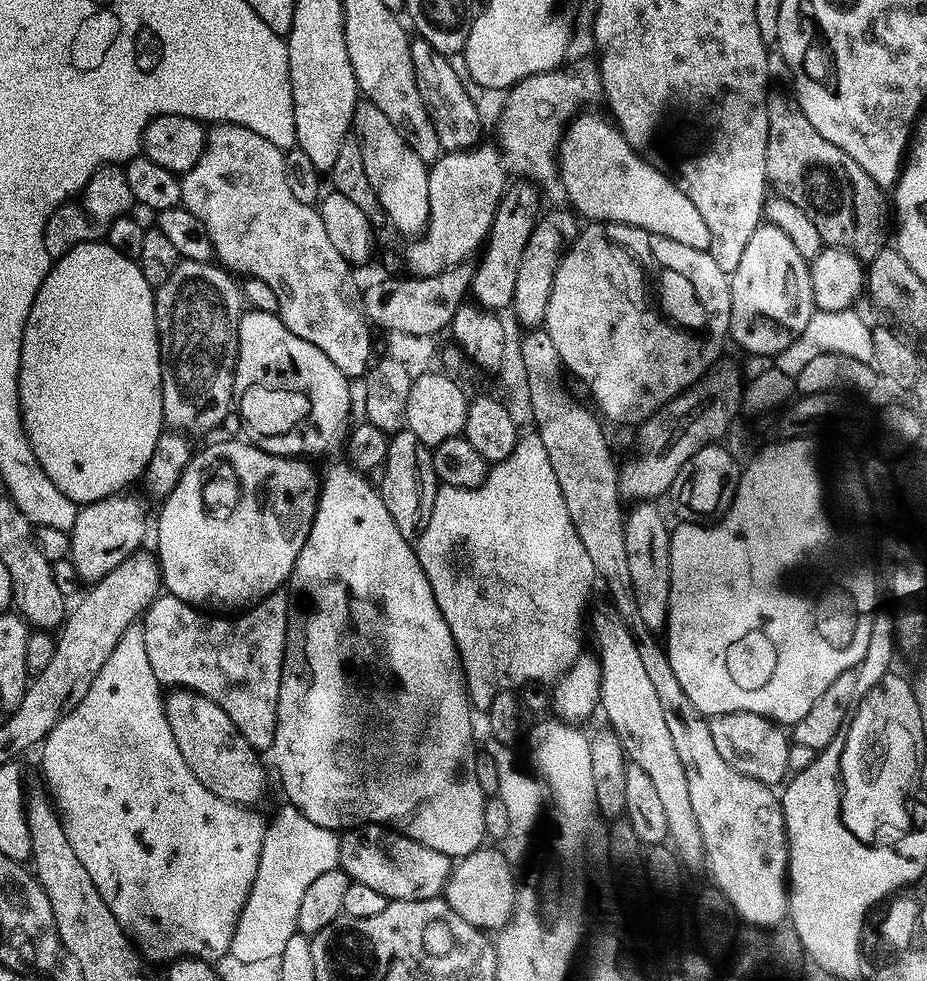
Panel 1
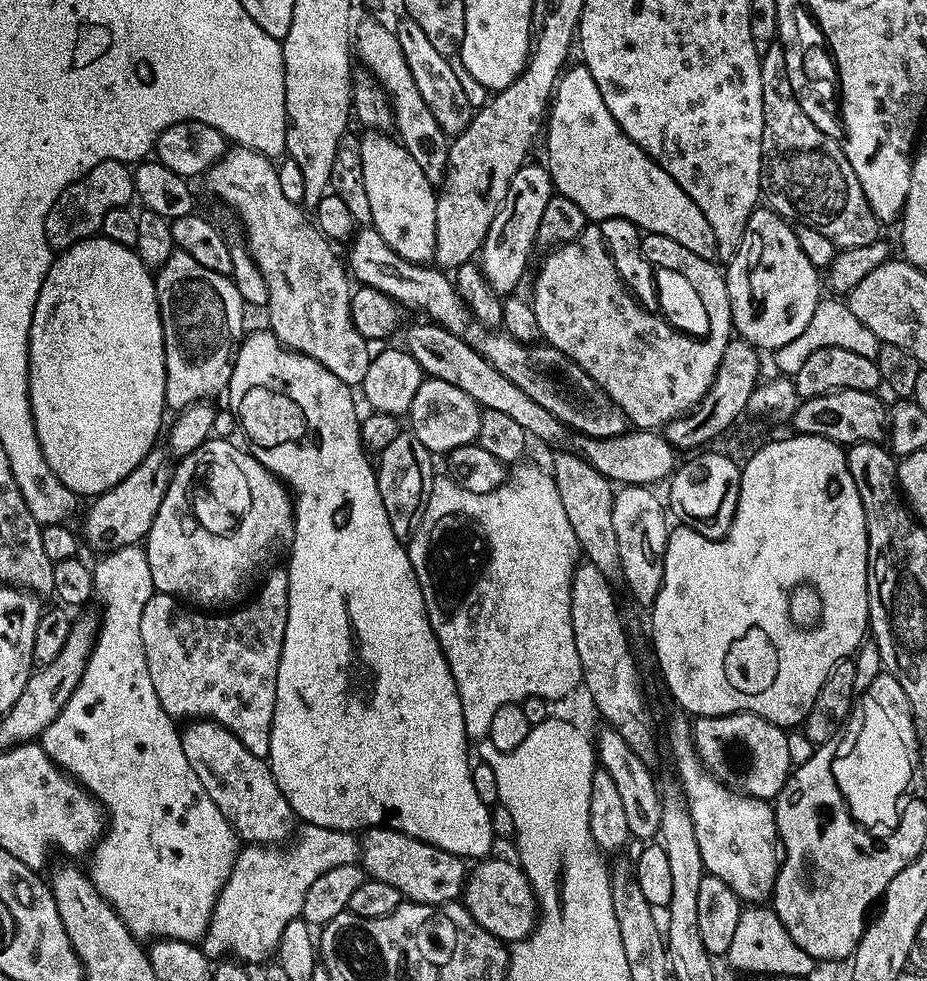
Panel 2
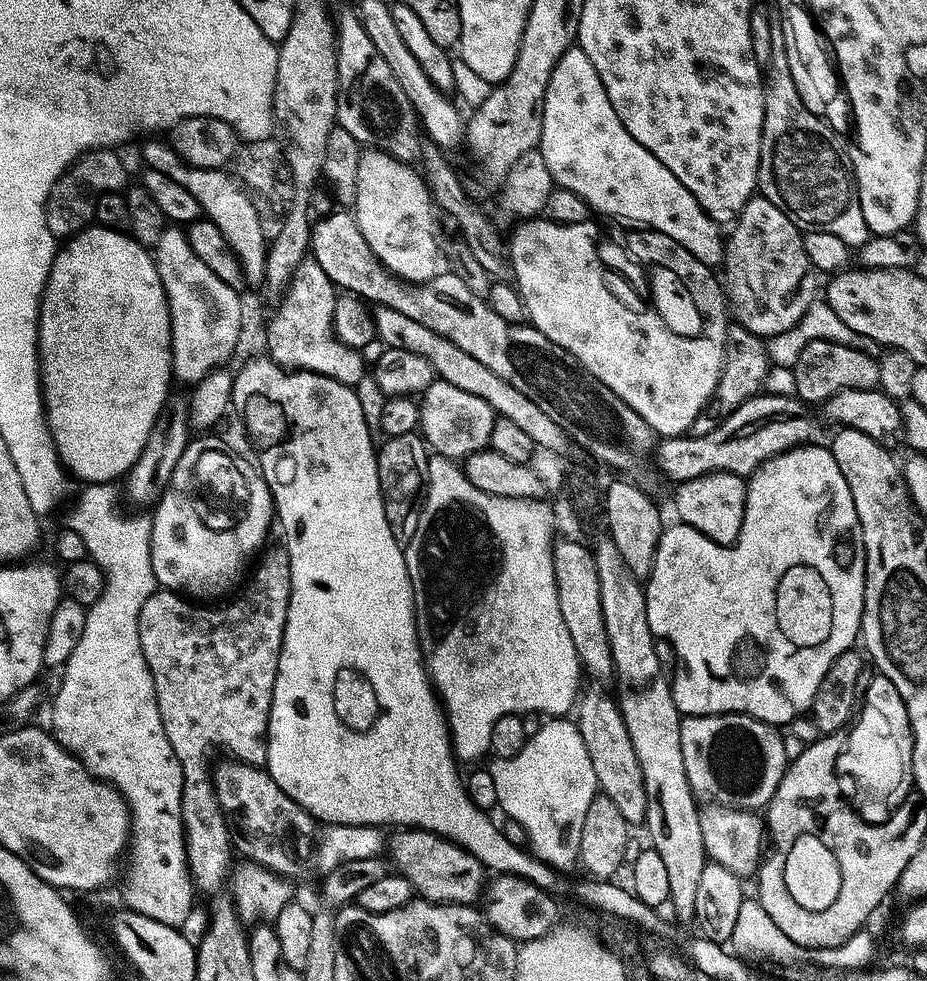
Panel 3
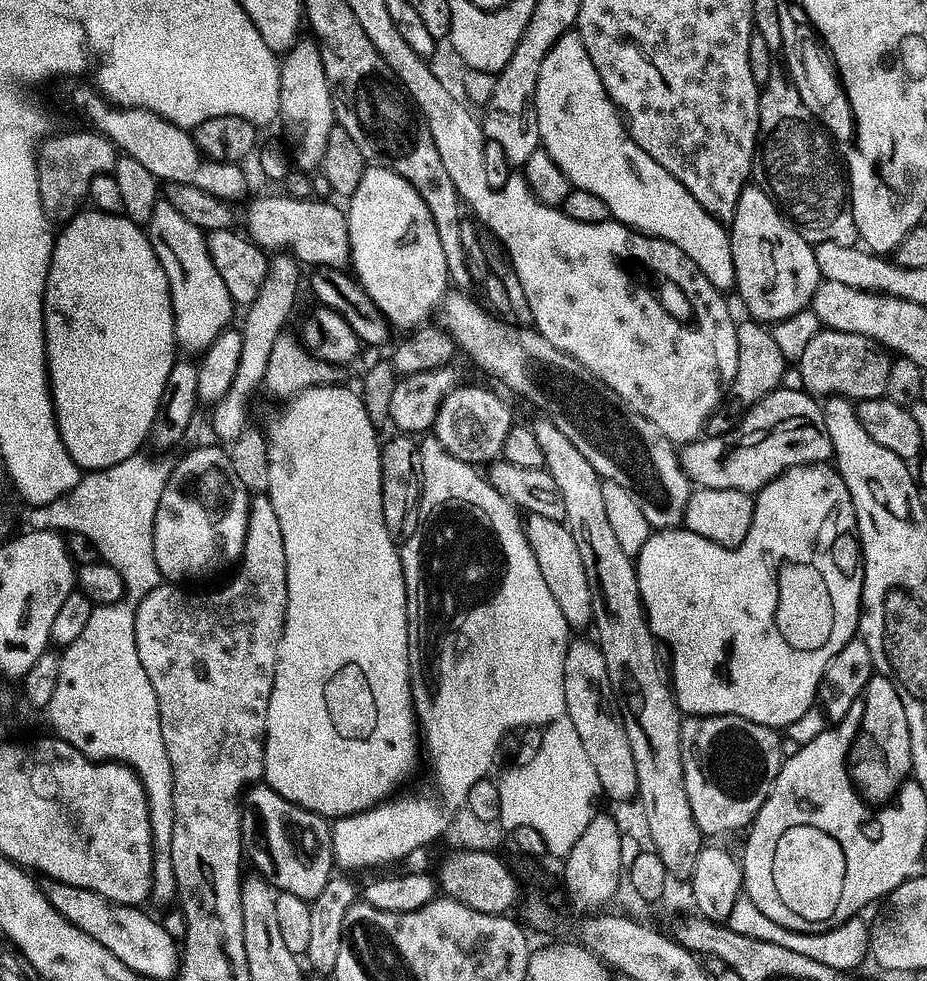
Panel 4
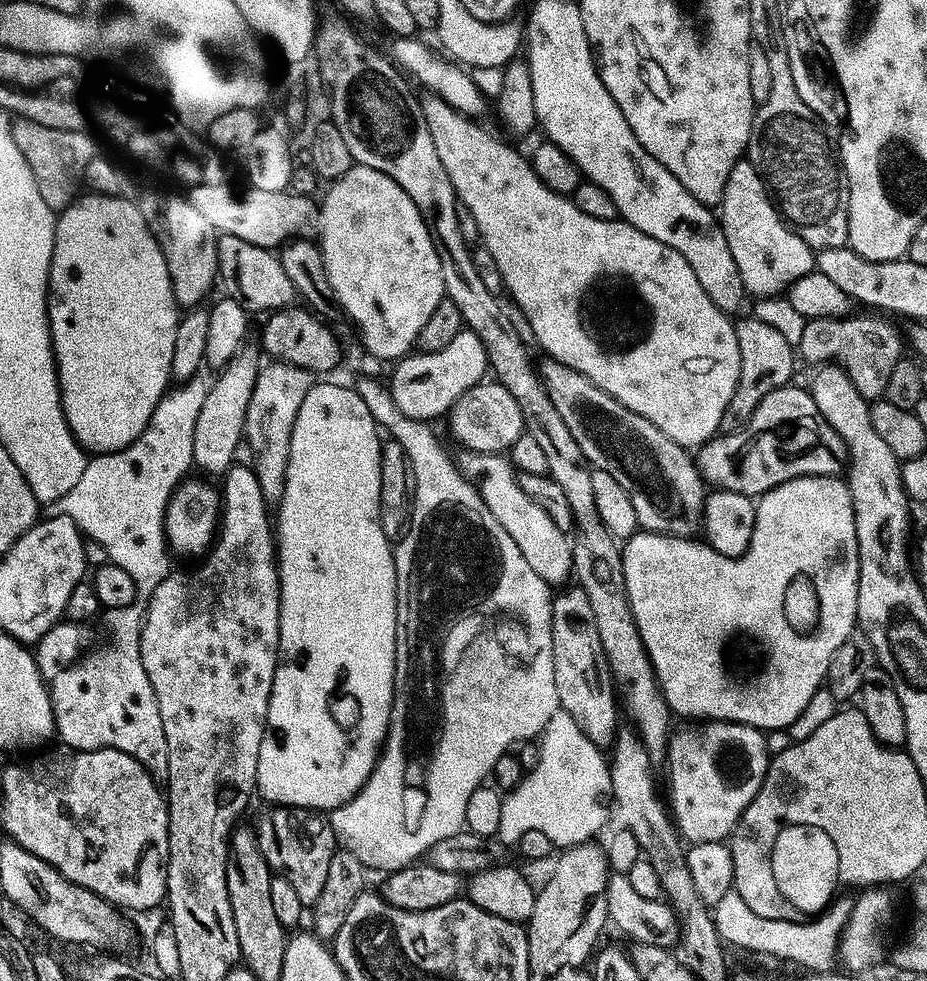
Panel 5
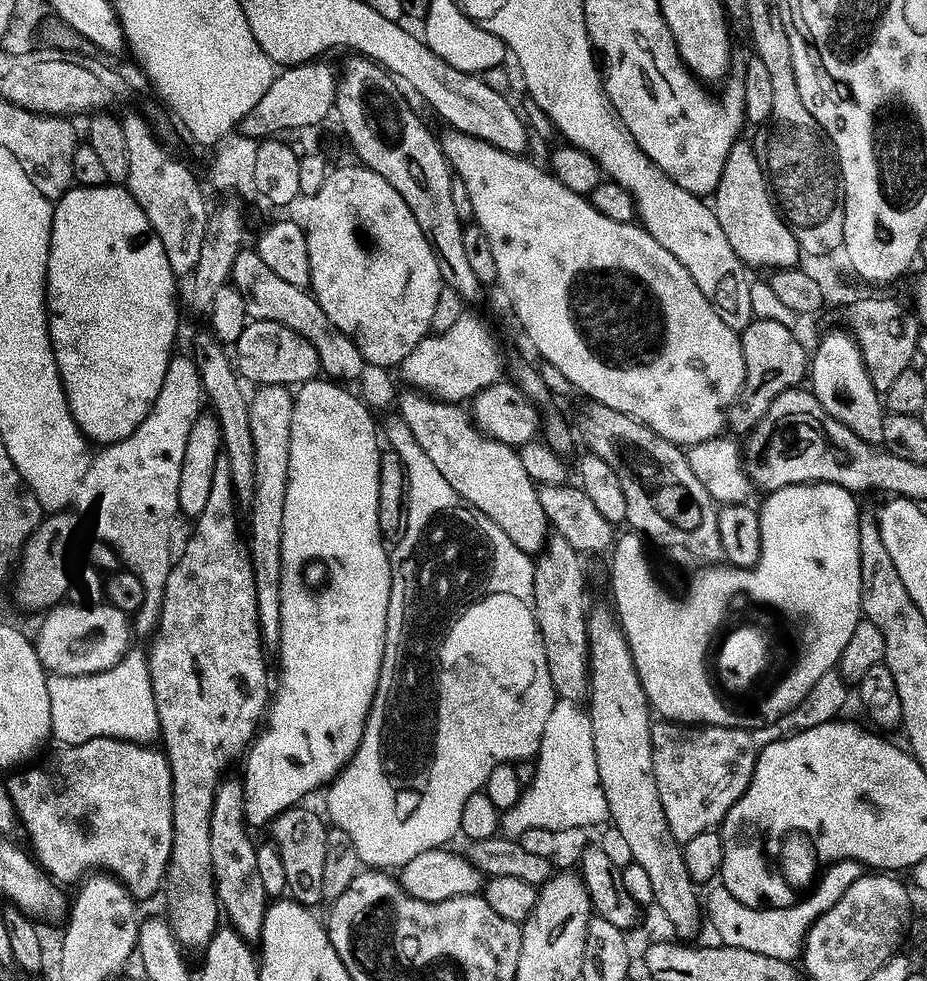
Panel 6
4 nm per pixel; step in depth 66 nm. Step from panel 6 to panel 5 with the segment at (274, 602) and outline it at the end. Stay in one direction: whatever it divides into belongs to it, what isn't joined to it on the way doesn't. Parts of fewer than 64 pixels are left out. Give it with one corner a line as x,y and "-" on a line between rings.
276,362
271,366
273,368
265,367
261,371
257,385
254,386
253,398
246,414
244,435
247,446
249,444
256,455
254,471
264,502
269,506
279,506
284,501
296,415
302,410
302,402
306,402
310,390
316,387
318,380
313,373
295,368
292,364

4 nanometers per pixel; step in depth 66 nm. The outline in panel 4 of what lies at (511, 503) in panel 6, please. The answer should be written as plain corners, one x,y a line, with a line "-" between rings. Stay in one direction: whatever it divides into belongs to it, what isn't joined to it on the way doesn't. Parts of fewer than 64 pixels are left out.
529,515
526,520
526,533
537,556
538,566
541,567
542,578
554,594
554,599
558,602
558,607
565,615
570,628
591,629
594,624
592,587
586,574
586,562
582,562
582,550
578,550
578,542
574,542
570,530
564,524
550,522
550,518

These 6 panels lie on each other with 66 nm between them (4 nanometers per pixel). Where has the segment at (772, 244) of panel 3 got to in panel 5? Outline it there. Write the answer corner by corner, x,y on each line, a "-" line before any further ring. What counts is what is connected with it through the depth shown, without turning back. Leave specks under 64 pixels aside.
750,162
736,164
732,171
728,195
724,197
722,205
722,227
726,234
726,242
730,246
730,254
734,254
734,262
738,262
738,270
742,274
742,282
749,297
756,296
755,298
761,301
783,297
793,285
817,271
817,253
812,252
811,246
800,237
803,235
793,230
784,219
769,193
767,184

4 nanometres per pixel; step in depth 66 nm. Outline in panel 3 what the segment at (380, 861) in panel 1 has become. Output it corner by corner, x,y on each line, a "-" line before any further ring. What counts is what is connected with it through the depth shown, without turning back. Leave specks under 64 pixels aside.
420,829
397,831
389,841
395,869
407,878
417,895
432,904
458,904
469,907
479,903
488,882
487,869
472,853
450,840

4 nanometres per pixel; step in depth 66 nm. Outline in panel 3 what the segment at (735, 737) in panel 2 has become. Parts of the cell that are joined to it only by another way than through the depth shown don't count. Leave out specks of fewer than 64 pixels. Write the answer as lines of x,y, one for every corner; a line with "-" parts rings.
732,713
683,717
680,729
687,777
692,792
701,801
740,811
767,809
790,763
786,756
785,735
775,725

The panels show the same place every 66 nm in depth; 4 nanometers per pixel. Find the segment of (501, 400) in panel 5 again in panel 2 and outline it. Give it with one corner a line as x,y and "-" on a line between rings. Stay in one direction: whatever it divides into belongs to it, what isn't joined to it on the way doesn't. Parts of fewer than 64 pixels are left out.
425,379
417,398
414,399
410,420
411,431
426,446
426,450
433,454
447,454
458,450
467,444
477,443
480,439
482,409
470,398
470,394
458,390
458,386
450,386
450,382

